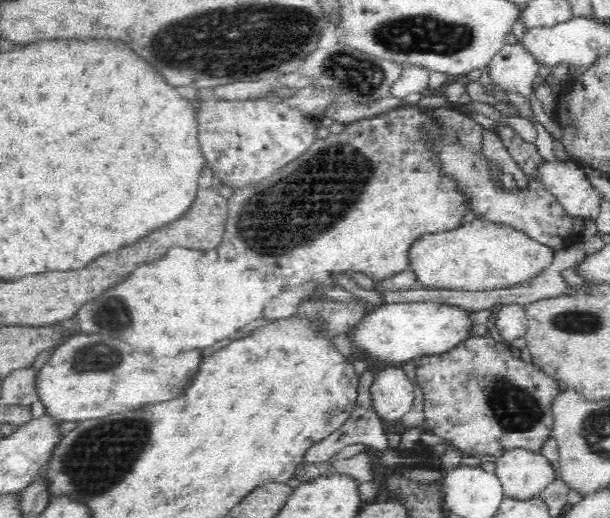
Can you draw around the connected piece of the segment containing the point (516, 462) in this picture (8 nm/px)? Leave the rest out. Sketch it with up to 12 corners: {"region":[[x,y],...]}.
{"region":[[514,449],[497,457],[505,495],[540,495],[557,480],[541,451]]}

